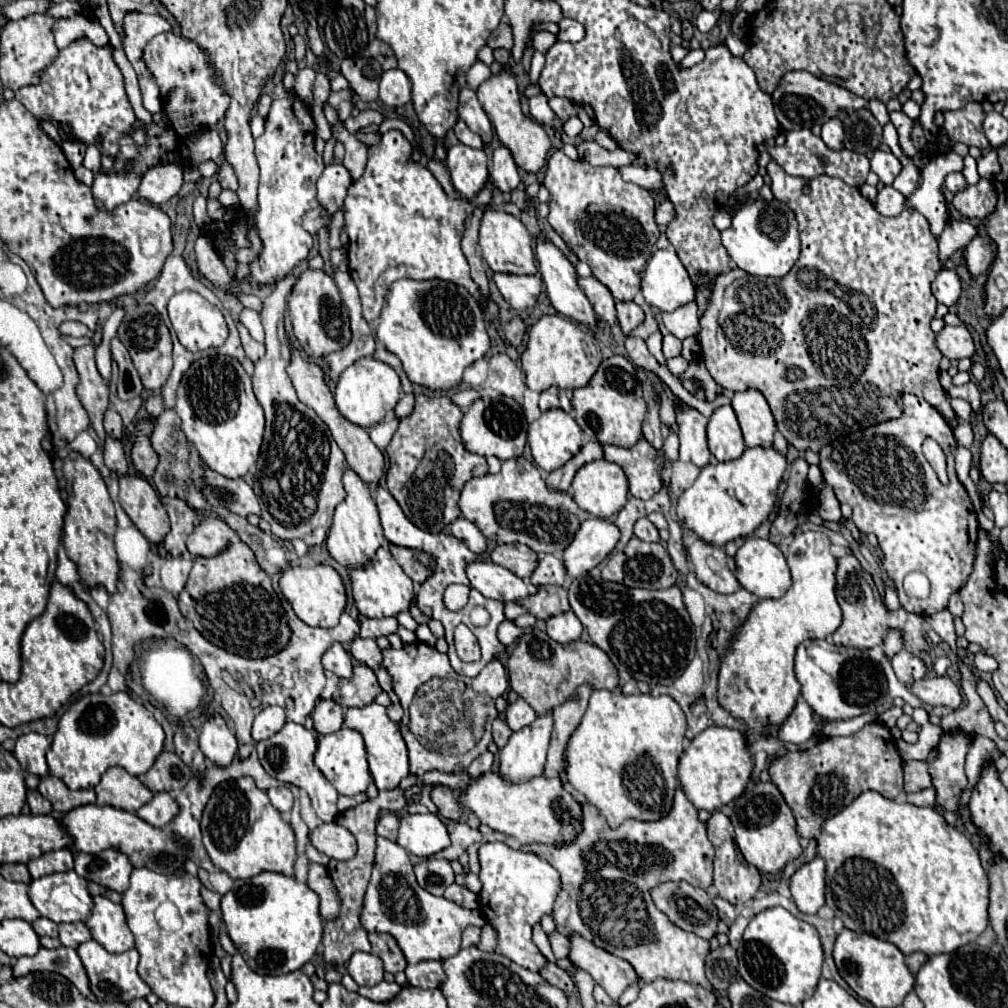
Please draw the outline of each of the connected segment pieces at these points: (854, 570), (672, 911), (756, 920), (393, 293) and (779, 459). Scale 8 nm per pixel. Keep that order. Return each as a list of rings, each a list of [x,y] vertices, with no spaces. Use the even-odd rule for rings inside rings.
[[[847,555],[847,557],[839,559],[835,591],[837,591],[837,601],[843,609],[843,623],[833,633],[833,643],[835,645],[855,647],[855,649],[871,649],[871,647],[883,645],[883,641],[885,641],[885,637],[889,635],[891,629],[899,629],[903,633],[905,647],[913,655],[921,657],[923,653],[929,651],[929,643],[927,643],[927,637],[923,633],[923,625],[927,623],[925,617],[907,613],[905,609],[897,609],[897,611],[887,609],[885,603],[883,603],[881,593],[877,591],[873,579],[871,579],[871,575],[861,567],[861,563],[853,555]]]
[[[661,883],[653,891],[653,901],[681,929],[697,933],[707,941],[717,935],[719,911],[705,889],[689,883]]]
[[[783,907],[761,911],[747,925],[743,939],[737,947],[739,975],[759,993],[781,1003],[801,1005],[809,999],[821,979],[821,965],[825,959],[821,937],[817,929]]]
[[[395,281],[385,297],[377,339],[385,349],[399,357],[409,381],[431,389],[451,391],[461,385],[463,371],[489,351],[489,335],[477,301],[451,281]]]
[[[747,447],[739,459],[705,465],[695,483],[685,489],[679,499],[677,513],[683,529],[693,531],[703,541],[717,545],[751,535],[753,529],[769,517],[787,467],[787,457],[775,447]]]

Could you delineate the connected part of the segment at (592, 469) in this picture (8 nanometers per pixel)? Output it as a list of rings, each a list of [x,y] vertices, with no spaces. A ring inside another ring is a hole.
[[[599,459],[583,465],[571,483],[577,505],[595,517],[613,517],[627,501],[627,477],[619,465]]]

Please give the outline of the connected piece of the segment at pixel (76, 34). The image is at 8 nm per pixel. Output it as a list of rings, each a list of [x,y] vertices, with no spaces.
[[[83,15],[59,19],[55,27],[55,41],[57,47],[69,47],[77,41],[91,41],[95,47],[107,47],[109,45],[109,35],[101,27],[99,21],[91,21]]]

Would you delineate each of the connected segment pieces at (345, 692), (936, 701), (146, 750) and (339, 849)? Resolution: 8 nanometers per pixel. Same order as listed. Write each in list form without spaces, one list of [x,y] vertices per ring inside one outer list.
[[[355,665],[351,679],[341,679],[335,701],[347,707],[365,707],[375,701],[383,689],[379,687],[377,675],[367,665]]]
[[[947,675],[935,676],[931,679],[925,677],[925,679],[917,681],[913,685],[913,693],[925,705],[943,705],[943,707],[949,707],[949,709],[959,709],[961,701],[963,701],[961,687],[957,683],[953,683]]]
[[[101,693],[85,695],[79,701],[75,701],[59,721],[59,729],[53,735],[51,751],[47,755],[49,775],[61,779],[69,789],[93,789],[99,783],[99,777],[111,767],[123,767],[127,773],[135,777],[145,775],[153,767],[163,747],[165,747],[163,727],[155,721],[153,713],[139,705],[135,699],[131,699],[129,693],[113,693],[109,697]]]
[[[321,823],[309,831],[309,843],[331,859],[345,861],[357,853],[357,841],[349,829],[337,823]]]

